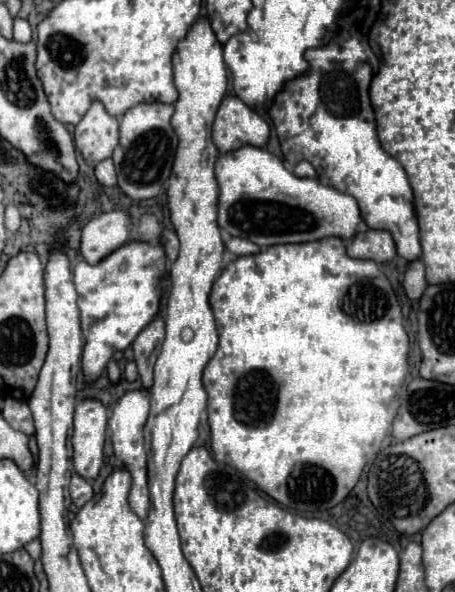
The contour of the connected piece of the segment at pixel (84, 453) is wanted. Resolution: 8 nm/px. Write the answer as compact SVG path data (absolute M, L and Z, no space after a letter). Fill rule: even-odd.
M83 400L75 408L73 464L85 480L95 480L103 464L103 444L107 430L107 410L97 400Z

